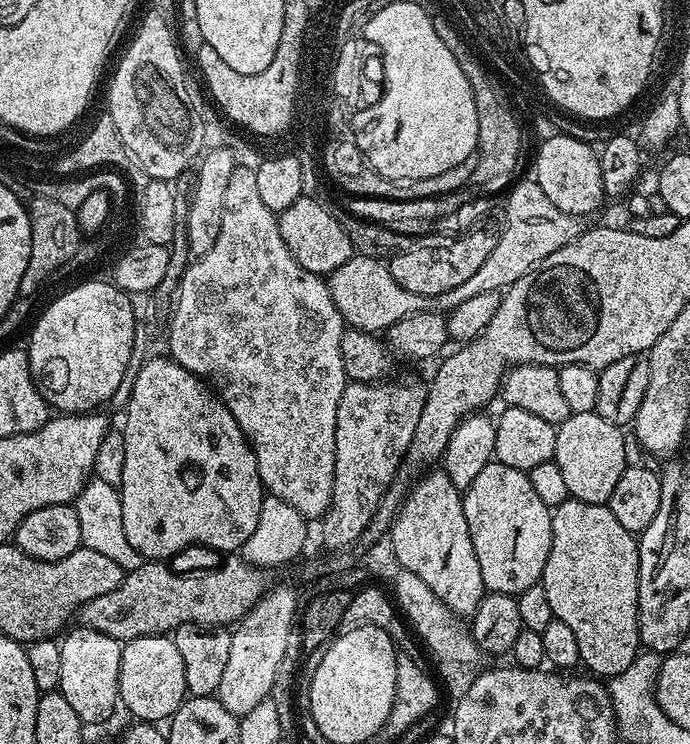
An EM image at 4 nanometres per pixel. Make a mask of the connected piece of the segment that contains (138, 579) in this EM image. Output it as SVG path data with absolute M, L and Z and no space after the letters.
M236 554L229 555L225 560L228 561L217 568L200 568L197 572L171 572L167 563L145 562L138 566L138 570L124 573L124 580L118 586L118 590L110 590L110 594L101 594L99 598L83 604L78 613L79 623L85 628L99 630L102 634L121 642L143 636L171 634L183 624L235 625L264 595L265 573Z

